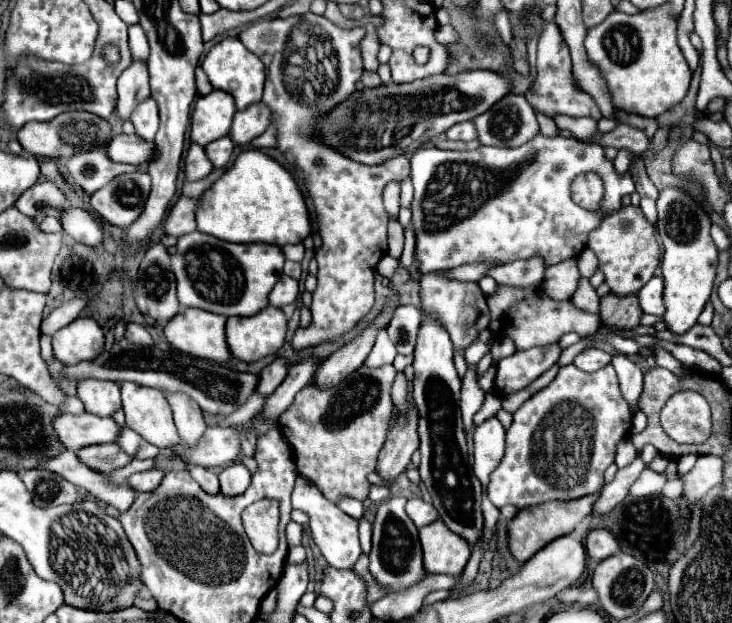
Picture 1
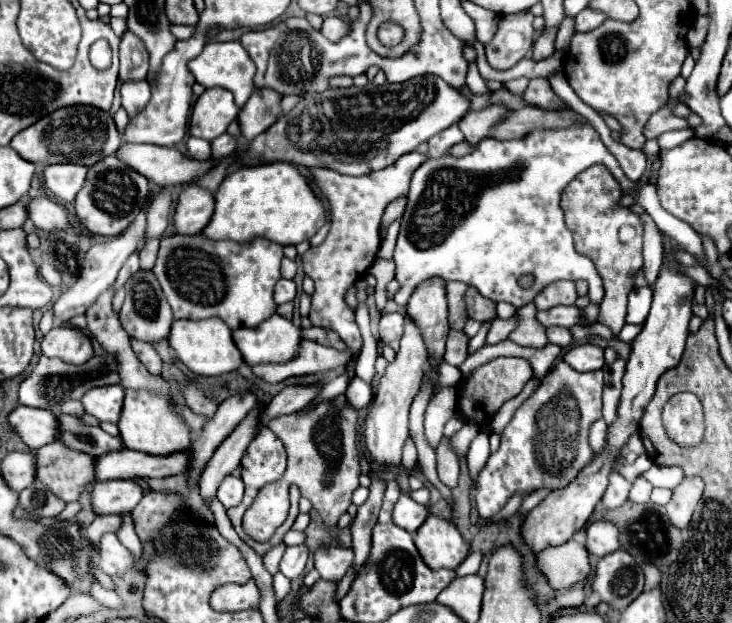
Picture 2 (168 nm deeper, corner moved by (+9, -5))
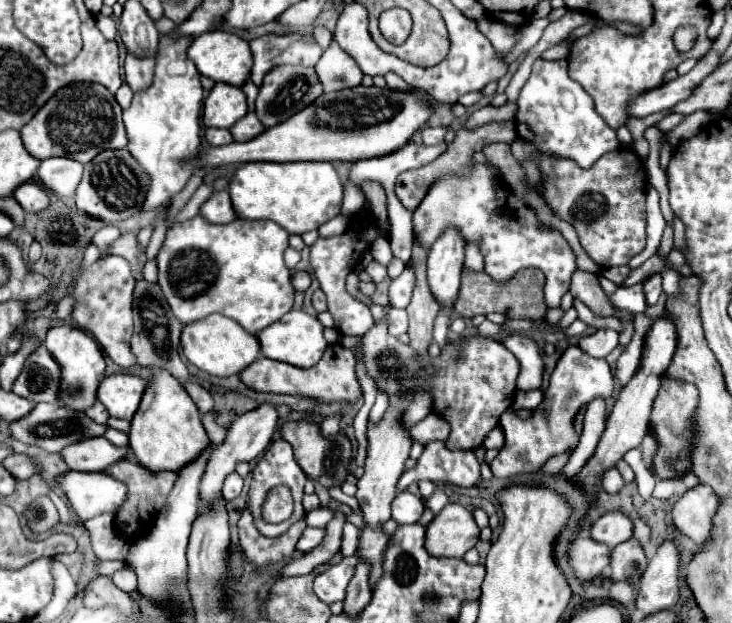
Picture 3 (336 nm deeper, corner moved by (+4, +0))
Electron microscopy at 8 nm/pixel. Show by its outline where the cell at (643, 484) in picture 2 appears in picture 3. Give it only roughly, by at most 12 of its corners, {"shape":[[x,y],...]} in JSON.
{"shape":[[645,437],[641,443],[643,463],[651,471],[655,457],[655,439]]}

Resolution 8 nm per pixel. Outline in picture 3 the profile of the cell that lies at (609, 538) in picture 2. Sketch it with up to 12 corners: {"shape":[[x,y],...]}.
{"shape":[[609,511],[593,521],[591,539],[613,549],[633,535],[631,517]]}

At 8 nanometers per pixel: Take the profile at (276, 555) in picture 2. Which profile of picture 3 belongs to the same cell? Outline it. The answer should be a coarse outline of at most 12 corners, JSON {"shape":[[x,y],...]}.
{"shape":[[249,511],[239,525],[243,555],[253,569],[293,557],[305,521],[275,539],[255,529]]}

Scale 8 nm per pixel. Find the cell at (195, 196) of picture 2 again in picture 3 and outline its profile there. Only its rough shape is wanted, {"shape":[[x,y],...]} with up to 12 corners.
{"shape":[[227,191],[207,199],[199,215],[209,223],[231,223],[235,211]]}

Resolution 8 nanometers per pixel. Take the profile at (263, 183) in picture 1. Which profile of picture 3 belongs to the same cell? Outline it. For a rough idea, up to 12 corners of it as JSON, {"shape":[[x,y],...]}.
{"shape":[[247,163],[239,219],[303,235],[341,213],[331,163]]}

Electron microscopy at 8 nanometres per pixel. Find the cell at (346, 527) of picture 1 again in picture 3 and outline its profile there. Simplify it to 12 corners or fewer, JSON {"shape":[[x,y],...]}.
{"shape":[[345,557],[315,577],[315,593],[325,603],[343,601],[355,573],[355,557]]}

